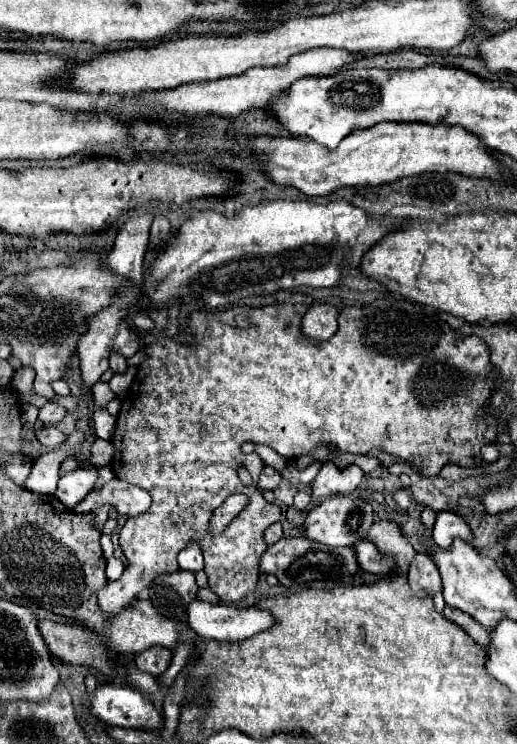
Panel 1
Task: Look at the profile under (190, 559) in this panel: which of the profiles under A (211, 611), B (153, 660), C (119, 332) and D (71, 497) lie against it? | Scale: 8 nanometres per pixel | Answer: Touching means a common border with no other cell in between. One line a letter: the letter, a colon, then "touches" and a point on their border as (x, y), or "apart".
A: apart
B: apart
C: apart
D: apart

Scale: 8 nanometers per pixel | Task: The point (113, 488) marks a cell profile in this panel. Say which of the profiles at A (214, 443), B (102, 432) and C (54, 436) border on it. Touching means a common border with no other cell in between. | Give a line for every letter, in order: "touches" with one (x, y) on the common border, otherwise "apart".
A: touches (140, 488)
B: apart
C: apart

